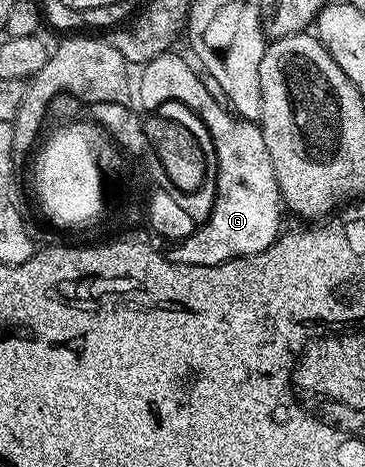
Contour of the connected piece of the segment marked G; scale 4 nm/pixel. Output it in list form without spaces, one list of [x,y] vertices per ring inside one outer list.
[[[173,54],[155,57],[140,68],[145,76],[145,87],[138,91],[136,88],[135,95],[146,99],[150,105],[174,99],[187,105],[187,109],[201,118],[215,145],[217,196],[208,219],[185,239],[174,242],[170,246],[173,248],[167,251],[167,258],[171,263],[183,265],[219,265],[244,255],[258,255],[276,241],[283,227],[283,204],[275,181],[271,153],[267,153],[267,141],[263,141],[263,133],[254,120],[243,119],[234,113],[214,94],[200,74],[193,76],[192,62],[189,64],[183,56]]]

